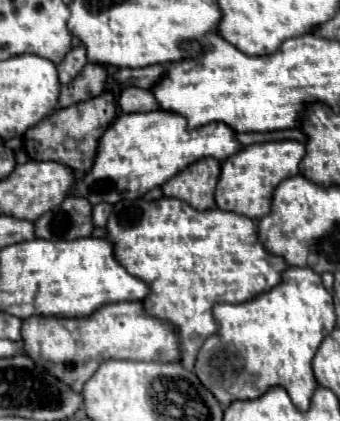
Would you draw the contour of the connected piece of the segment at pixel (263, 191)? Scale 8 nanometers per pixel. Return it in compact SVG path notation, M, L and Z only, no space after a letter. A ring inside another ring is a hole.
M268 141L242 147L238 153L234 153L222 163L220 179L214 191L216 207L222 211L240 213L250 219L264 217L270 211L274 187L280 181L298 175L298 165L302 157L304 157L304 145L298 141Z

